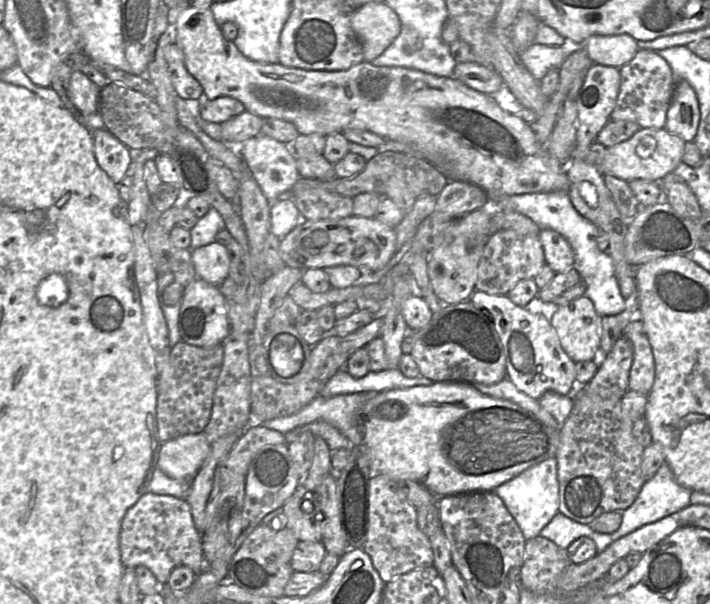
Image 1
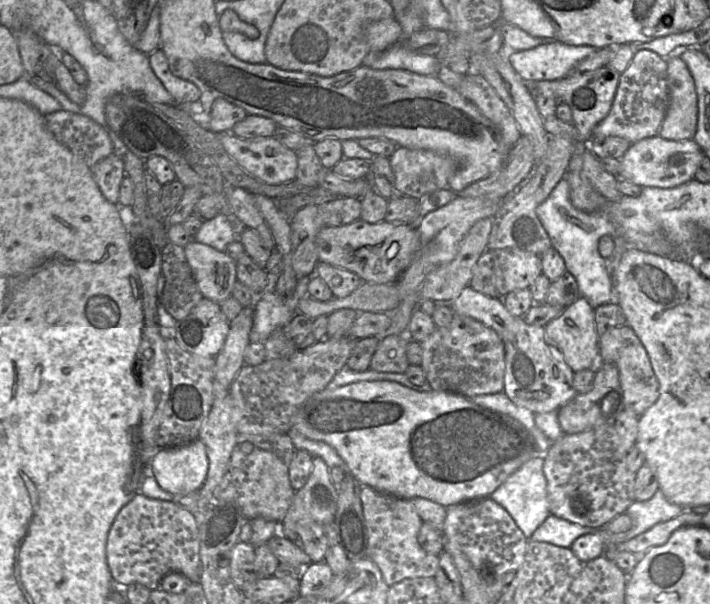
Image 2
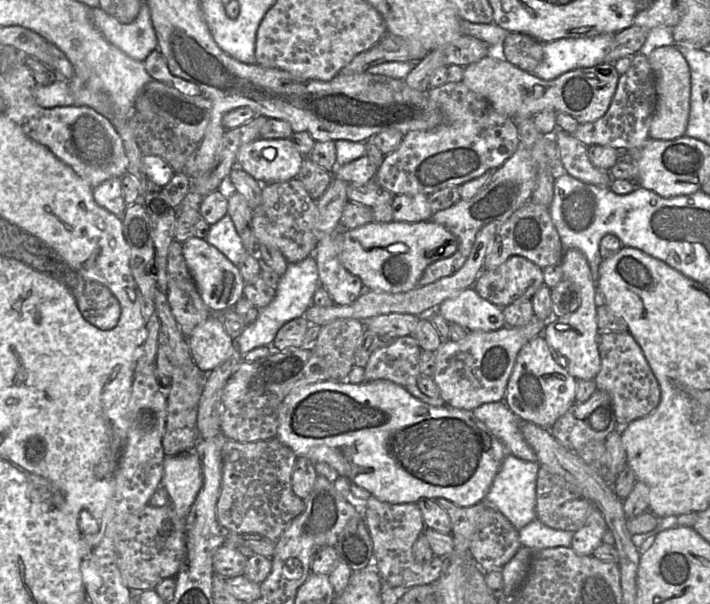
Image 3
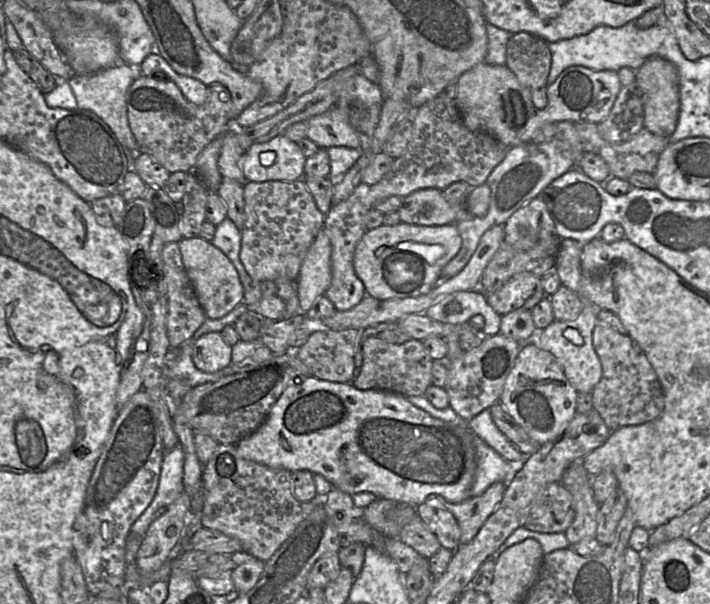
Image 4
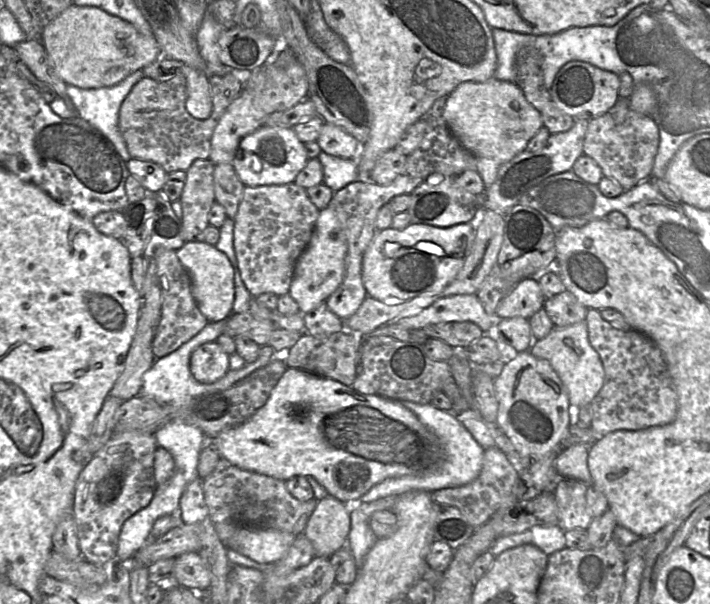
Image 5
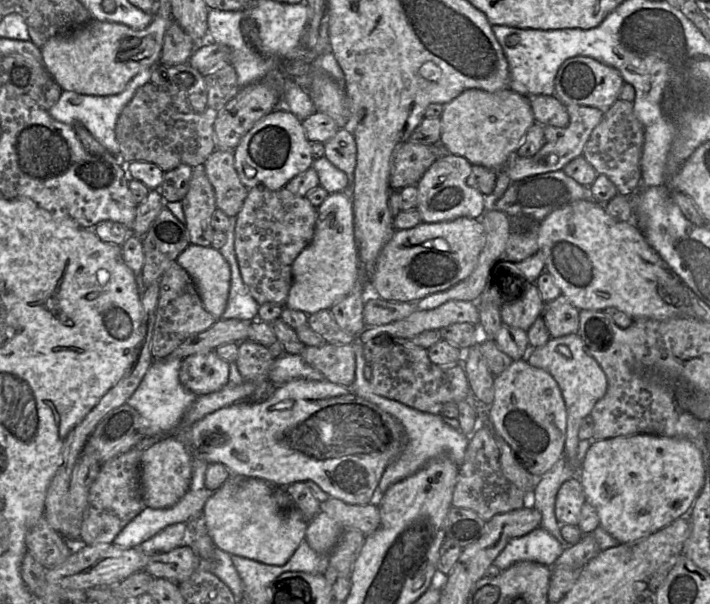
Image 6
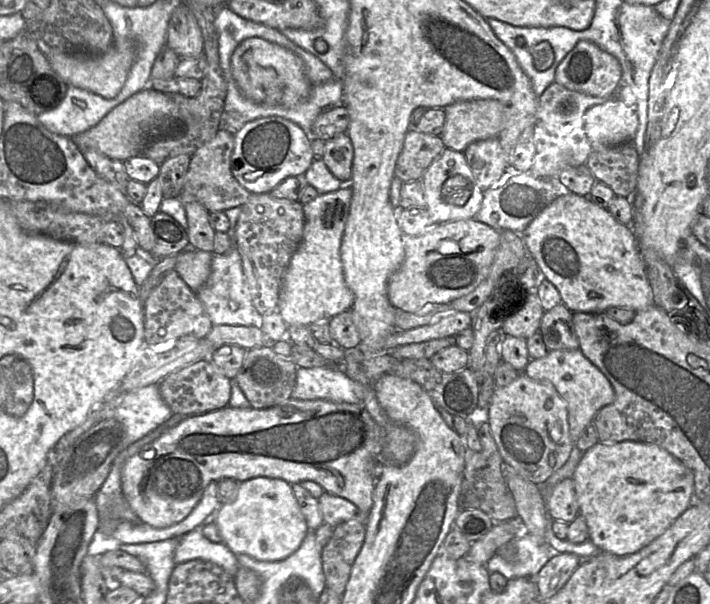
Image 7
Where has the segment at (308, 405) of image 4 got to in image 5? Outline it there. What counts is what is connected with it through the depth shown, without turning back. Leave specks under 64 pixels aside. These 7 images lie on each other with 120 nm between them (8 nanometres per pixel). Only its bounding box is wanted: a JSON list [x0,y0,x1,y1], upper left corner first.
[209,368,443,505]

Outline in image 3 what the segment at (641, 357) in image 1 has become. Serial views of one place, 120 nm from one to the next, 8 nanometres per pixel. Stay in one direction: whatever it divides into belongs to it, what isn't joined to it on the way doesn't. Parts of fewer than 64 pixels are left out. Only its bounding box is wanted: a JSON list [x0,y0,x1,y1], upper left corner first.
[594,331,660,430]

